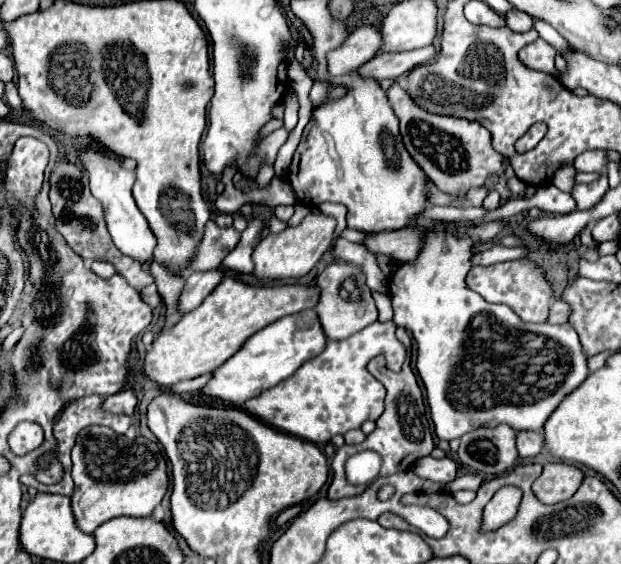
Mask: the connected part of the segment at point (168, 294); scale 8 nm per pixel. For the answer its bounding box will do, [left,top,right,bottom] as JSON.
[148,261,184,329]

